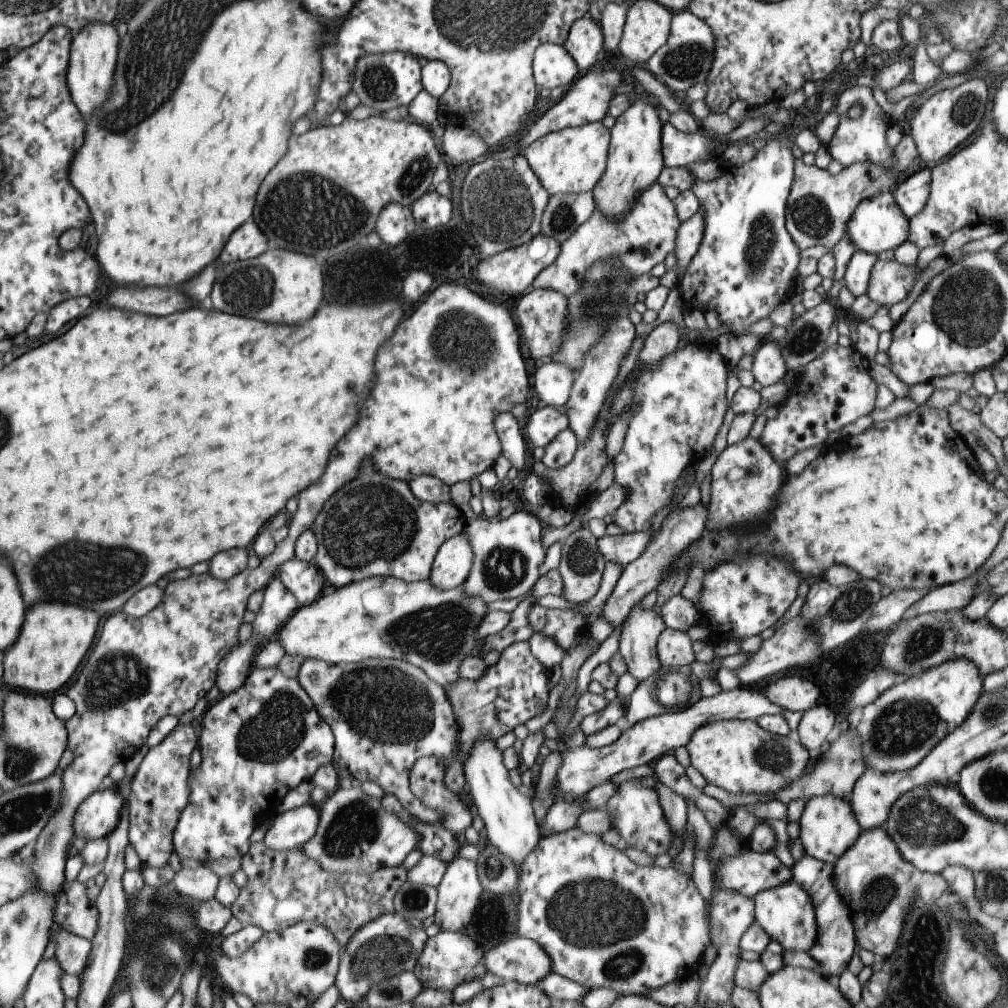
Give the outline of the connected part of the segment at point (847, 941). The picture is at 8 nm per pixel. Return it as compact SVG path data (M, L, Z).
M805 854L793 864L791 871L793 880L810 895L816 910L818 942L814 942L814 946L810 948L810 956L822 964L821 974L835 981L847 969L852 954L858 948L850 906L846 906L842 894L838 894L838 890L834 888L833 865L820 862L817 858Z

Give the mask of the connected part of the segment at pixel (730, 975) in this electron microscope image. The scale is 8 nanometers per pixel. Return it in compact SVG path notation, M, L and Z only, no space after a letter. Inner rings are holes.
M715 881L712 898L707 907L710 942L712 942L711 946L718 950L718 956L710 964L706 978L704 978L700 985L700 994L698 994L698 1005L700 1006L704 1006L709 1002L715 1002L716 1005L720 1005L730 1000L732 990L735 988L734 975L736 968L738 968L738 962L742 960L740 955L740 939L755 921L755 904L752 897L742 896L742 894L738 894L734 890L722 890L722 888L716 886Z

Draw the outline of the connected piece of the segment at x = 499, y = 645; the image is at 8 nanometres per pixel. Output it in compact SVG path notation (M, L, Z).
M532 596L526 598L510 613L510 622L500 631L485 638L484 654L488 652L501 653L507 646L515 642L527 641L534 633L528 615L531 606L536 601Z

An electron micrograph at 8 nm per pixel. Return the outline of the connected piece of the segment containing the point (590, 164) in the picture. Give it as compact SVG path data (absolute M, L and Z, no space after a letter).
M600 121L592 122L550 132L526 146L521 154L526 157L530 168L534 170L550 197L554 194L592 192L604 174L610 139L610 129Z

